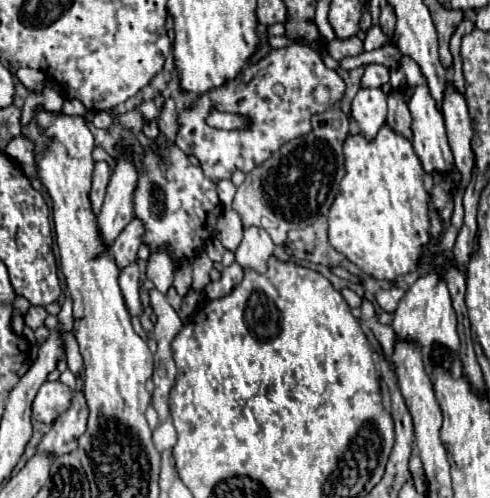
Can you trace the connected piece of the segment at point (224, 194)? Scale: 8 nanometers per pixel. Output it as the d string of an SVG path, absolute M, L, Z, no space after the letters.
M221 180L217 184L217 194L219 194L219 200L223 202L225 208L231 208L231 202L233 202L233 196L235 196L235 186L231 180Z

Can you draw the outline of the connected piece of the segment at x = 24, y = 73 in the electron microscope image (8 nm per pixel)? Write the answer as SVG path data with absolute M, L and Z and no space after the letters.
M23 67L17 70L17 78L28 90L40 90L46 83L46 75L41 70Z

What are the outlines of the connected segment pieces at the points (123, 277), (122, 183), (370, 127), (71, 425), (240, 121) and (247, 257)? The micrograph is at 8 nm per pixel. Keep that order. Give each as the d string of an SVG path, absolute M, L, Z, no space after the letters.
M135 262L121 268L119 286L129 308L131 316L141 316L141 300L139 300L139 268Z
M119 156L111 172L111 182L107 186L107 196L97 216L101 238L107 246L119 236L119 232L133 218L133 192L137 188L139 172L127 156Z
M361 88L353 98L353 118L357 120L361 134L367 140L373 140L387 118L385 92L381 88Z
M83 390L75 392L69 410L65 410L53 422L51 430L43 436L37 450L51 452L53 456L61 456L61 454L77 450L77 440L85 432L87 416L89 416L89 408L87 408L87 400L85 400Z
M211 112L207 118L207 124L211 124L213 128L243 128L247 124L247 120L243 116L229 116L227 112Z
M249 226L243 228L243 240L235 250L235 260L245 268L253 268L257 272L265 272L265 260L273 254L273 240L263 228Z

